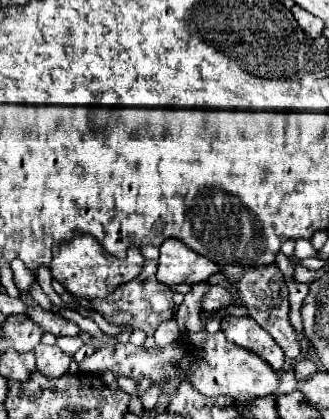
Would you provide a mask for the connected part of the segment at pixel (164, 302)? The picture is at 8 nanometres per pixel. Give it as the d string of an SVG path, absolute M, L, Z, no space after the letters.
M145 261L143 271L139 277L135 277L129 283L119 285L111 295L107 295L105 299L95 299L91 301L91 307L101 313L109 323L115 325L133 325L135 329L145 331L145 335L153 335L157 325L161 321L173 319L175 313L175 303L173 303L173 289L171 287L163 287L163 283L157 281L155 277L157 271L157 261Z

